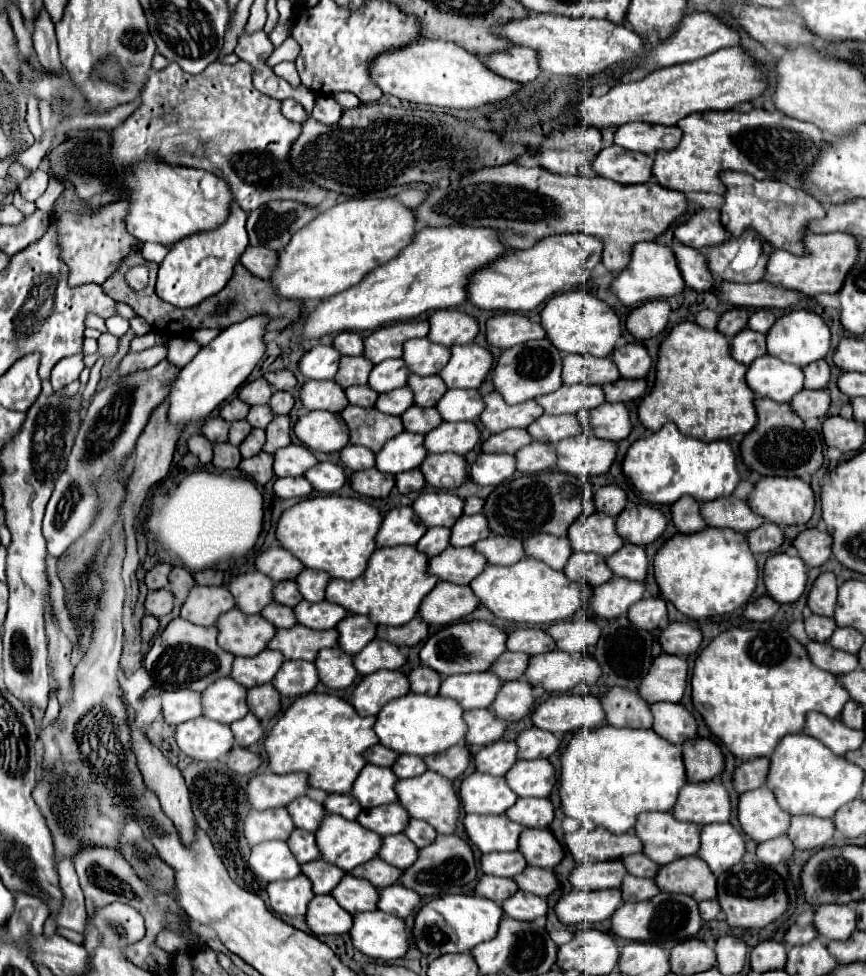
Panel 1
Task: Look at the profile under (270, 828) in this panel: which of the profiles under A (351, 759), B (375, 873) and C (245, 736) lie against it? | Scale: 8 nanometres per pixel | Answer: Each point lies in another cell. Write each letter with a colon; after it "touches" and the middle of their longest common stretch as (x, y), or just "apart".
A: apart
B: apart
C: apart

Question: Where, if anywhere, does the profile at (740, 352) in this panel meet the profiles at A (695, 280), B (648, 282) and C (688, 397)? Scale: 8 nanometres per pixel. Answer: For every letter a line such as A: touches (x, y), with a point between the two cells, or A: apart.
A: apart
B: apart
C: touches (734, 357)

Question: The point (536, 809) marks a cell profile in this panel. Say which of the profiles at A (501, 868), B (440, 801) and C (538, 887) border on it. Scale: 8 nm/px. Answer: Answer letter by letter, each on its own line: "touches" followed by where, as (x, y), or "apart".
A: apart
B: apart
C: apart

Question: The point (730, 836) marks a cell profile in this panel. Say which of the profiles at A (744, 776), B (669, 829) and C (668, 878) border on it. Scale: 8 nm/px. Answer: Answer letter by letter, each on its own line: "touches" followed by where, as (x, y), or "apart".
A: apart
B: touches (699, 840)
C: touches (707, 865)

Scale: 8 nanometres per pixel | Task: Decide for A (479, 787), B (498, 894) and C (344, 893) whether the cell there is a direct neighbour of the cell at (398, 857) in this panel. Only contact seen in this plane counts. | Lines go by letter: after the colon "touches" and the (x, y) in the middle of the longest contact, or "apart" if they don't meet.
A: apart
B: apart
C: apart

